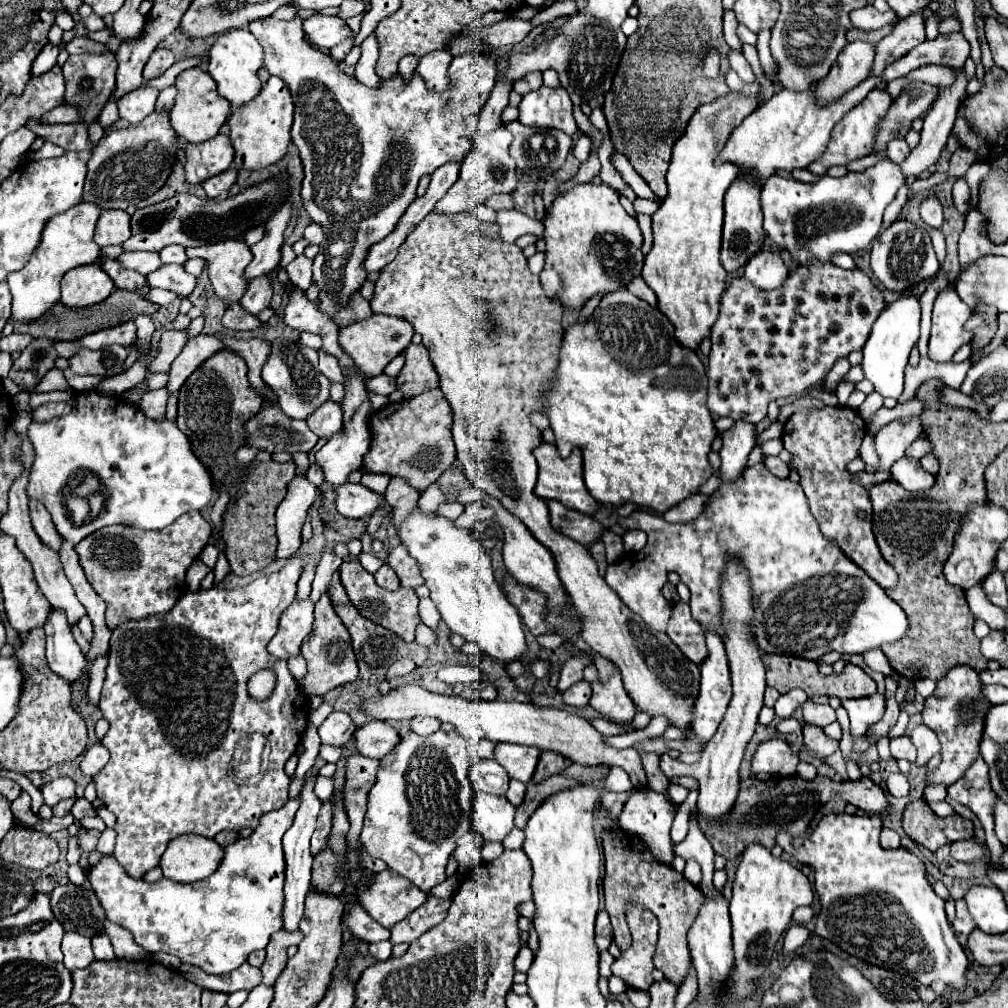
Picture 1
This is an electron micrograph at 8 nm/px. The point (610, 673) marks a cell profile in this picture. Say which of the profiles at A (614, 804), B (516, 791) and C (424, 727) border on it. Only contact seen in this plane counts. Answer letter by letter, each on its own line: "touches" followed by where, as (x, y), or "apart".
A: apart
B: apart
C: apart

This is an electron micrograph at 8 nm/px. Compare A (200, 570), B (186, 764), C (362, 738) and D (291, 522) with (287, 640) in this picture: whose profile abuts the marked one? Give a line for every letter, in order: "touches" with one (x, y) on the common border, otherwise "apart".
A: apart
B: touches (275, 633)
C: apart
D: apart

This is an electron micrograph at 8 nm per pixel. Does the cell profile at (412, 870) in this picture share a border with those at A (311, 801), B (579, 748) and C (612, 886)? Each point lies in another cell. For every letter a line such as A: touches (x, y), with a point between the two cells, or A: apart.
A: apart
B: touches (461, 736)
C: apart

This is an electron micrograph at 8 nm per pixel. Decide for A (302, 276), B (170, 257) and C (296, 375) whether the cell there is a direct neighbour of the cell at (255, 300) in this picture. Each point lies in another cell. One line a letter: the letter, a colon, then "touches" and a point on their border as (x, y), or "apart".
A: apart
B: apart
C: apart

